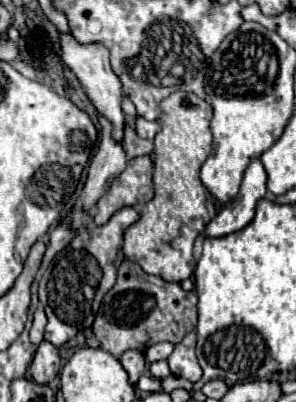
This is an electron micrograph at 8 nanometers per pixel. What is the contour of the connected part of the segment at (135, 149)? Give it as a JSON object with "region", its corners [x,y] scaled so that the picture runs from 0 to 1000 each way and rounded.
{"region":[[[429,308],[422,343],[416,343],[416,368],[422,368],[422,383],[429,383],[436,393],[463,393],[463,388],[510,383],[510,378],[517,378],[517,353],[510,353],[510,348],[476,348],[476,343],[456,333],[456,318]]]}

